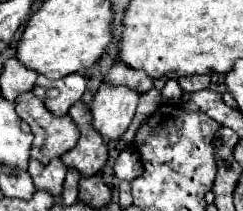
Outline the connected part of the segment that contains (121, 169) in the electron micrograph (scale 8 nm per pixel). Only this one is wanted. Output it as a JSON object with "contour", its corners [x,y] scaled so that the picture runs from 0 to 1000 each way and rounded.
{"contour":[[[535,706],[494,720],[473,758],[469,820],[494,853],[547,858],[588,820],[588,787],[576,735]]]}

